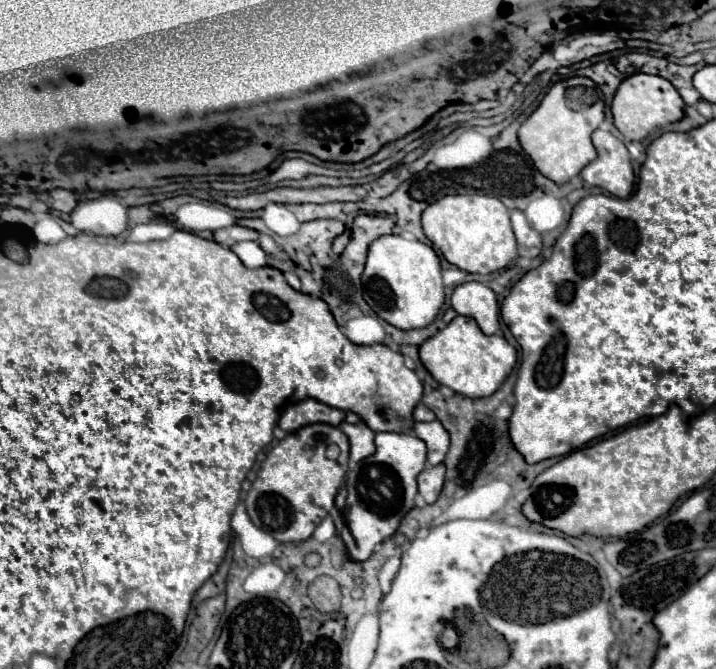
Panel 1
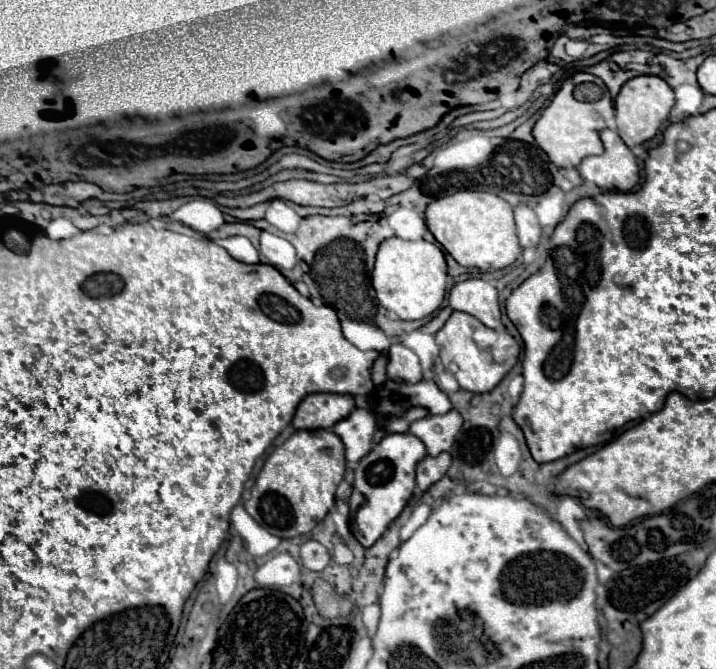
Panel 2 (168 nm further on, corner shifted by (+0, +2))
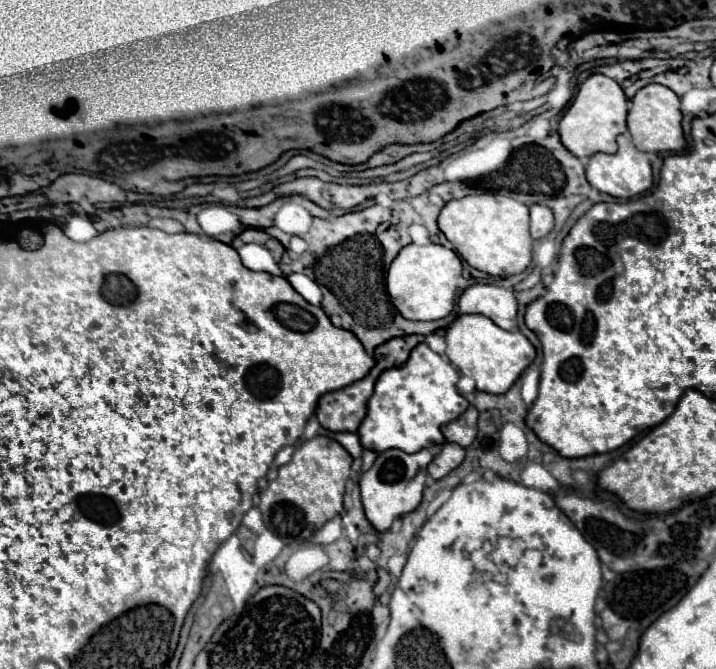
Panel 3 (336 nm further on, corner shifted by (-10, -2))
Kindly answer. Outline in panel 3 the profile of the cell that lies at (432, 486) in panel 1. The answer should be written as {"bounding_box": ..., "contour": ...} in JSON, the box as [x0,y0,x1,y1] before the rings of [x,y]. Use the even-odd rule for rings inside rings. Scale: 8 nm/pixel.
{"bounding_box":[427,444,465,480],"contour":[[[443,444],[443,450],[433,458],[427,466],[427,472],[433,480],[441,480],[449,472],[453,472],[465,458],[465,450],[459,444]]]}

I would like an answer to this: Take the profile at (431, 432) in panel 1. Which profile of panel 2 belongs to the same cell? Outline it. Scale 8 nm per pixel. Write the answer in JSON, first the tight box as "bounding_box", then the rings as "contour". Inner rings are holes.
{"bounding_box":[409,410,463,456],"contour":[[[449,410],[449,414],[415,420],[409,432],[425,444],[429,456],[437,456],[445,450],[451,450],[461,426],[463,426],[461,414],[457,414],[457,410]]]}

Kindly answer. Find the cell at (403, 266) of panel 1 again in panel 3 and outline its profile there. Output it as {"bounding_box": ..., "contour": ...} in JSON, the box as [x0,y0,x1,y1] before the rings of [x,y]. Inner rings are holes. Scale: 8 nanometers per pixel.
{"bounding_box":[387,244,461,320],"contour":[[[407,244],[397,258],[391,262],[387,274],[387,290],[393,300],[393,306],[407,320],[441,320],[451,314],[457,296],[457,278],[461,276],[461,260],[457,252],[427,244]]]}

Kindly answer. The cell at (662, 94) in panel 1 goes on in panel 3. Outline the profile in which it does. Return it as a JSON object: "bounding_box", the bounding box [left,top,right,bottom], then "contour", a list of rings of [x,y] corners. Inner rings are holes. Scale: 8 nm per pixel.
{"bounding_box":[627,84,685,152],"contour":[[[663,84],[643,86],[631,100],[627,126],[633,138],[633,144],[643,152],[677,152],[685,148],[685,138],[681,130],[681,102],[679,96]]]}

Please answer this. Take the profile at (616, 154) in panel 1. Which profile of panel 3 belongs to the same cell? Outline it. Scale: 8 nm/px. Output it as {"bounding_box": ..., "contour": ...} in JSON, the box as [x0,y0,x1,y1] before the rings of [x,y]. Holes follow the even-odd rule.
{"bounding_box":[587,134,653,198],"contour":[[[621,134],[617,138],[619,150],[615,154],[593,154],[587,164],[587,182],[595,186],[599,192],[611,194],[615,198],[633,198],[653,186],[653,174],[651,164],[645,152],[639,152],[629,134]]]}

